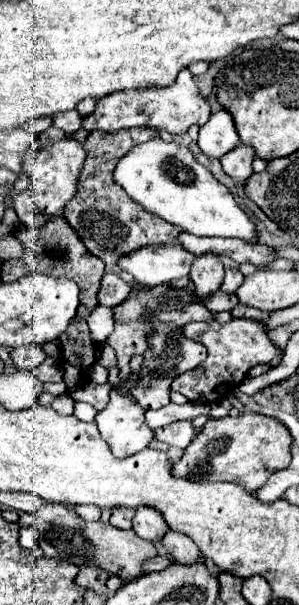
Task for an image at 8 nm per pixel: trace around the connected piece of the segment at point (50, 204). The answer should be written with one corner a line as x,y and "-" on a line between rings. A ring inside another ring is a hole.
62,139
48,147
40,147
36,153
24,159
24,171
30,179
30,191
34,193
38,211
42,211
44,215
56,215
64,209
64,205
76,193
76,181
84,159
86,159
86,153
82,145
74,139

